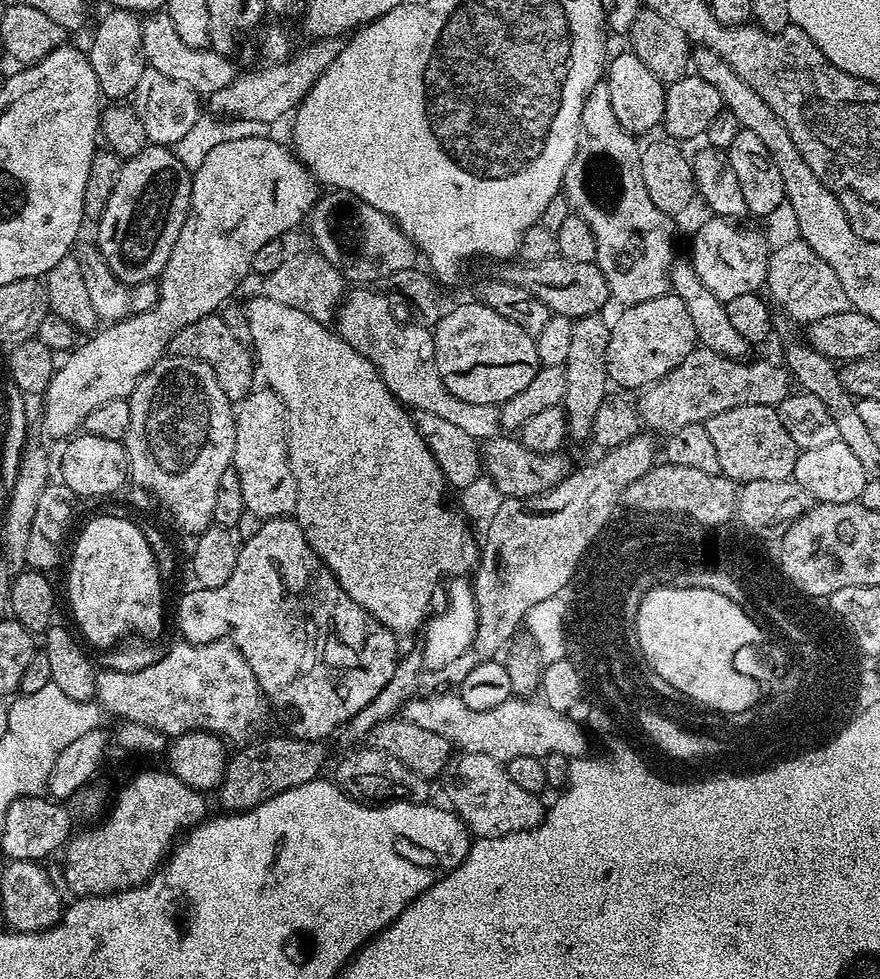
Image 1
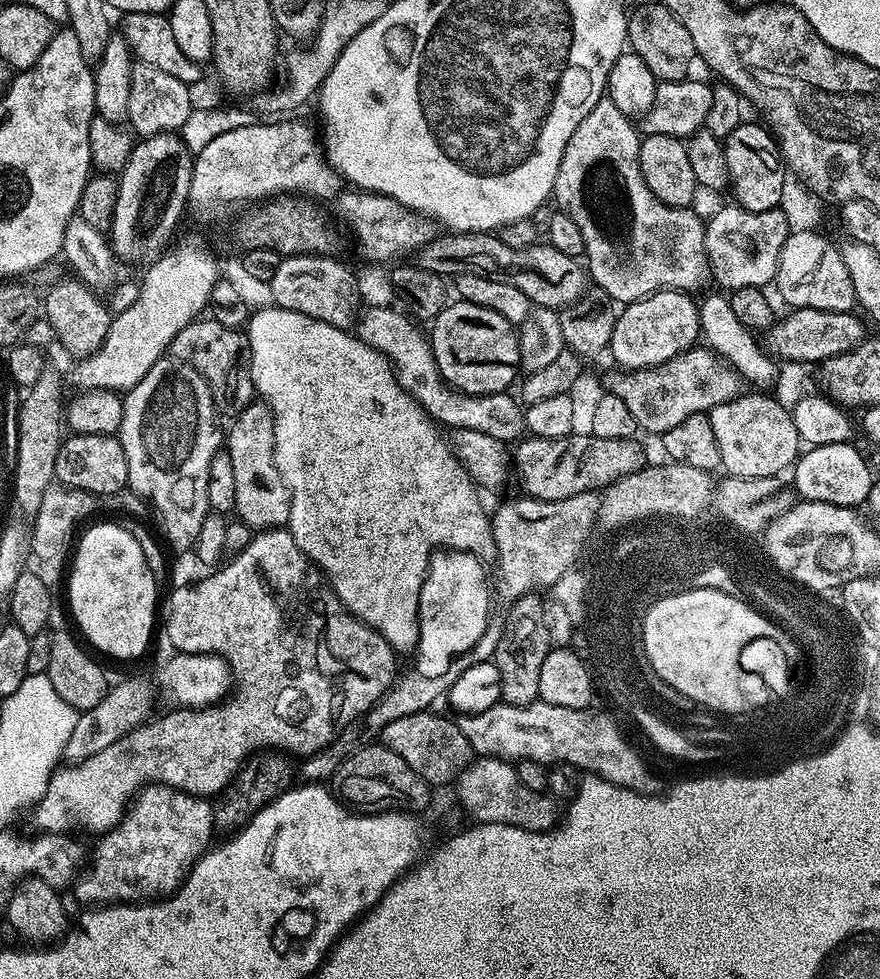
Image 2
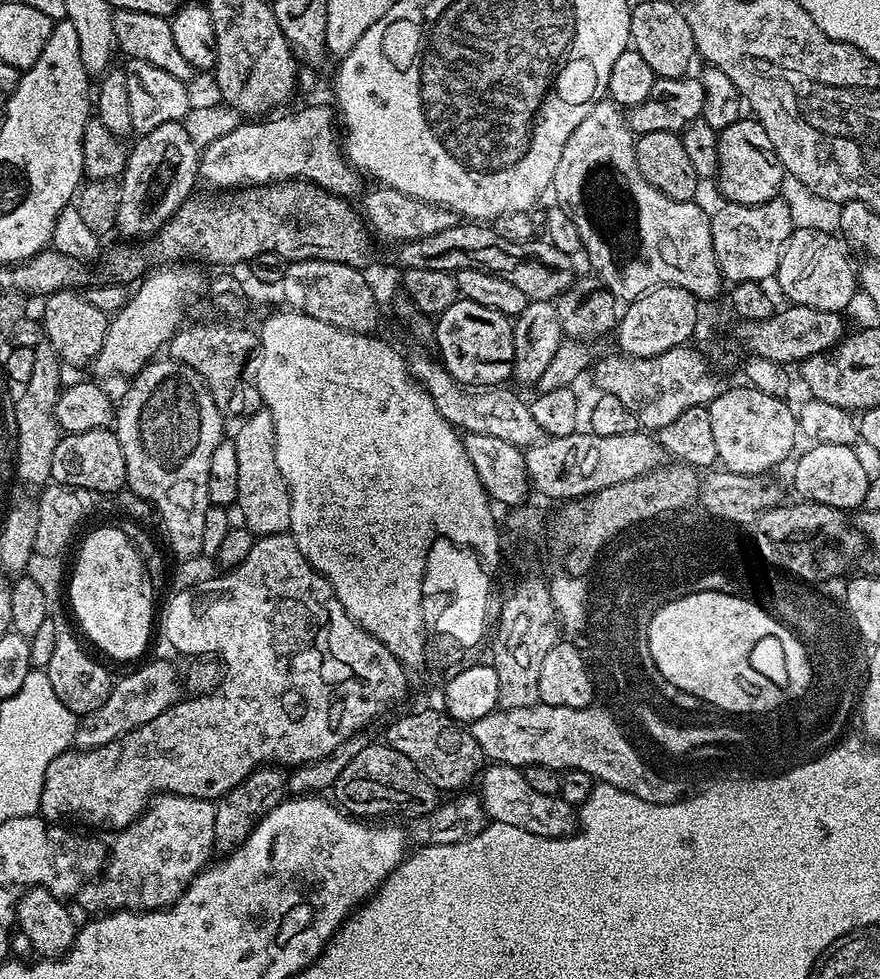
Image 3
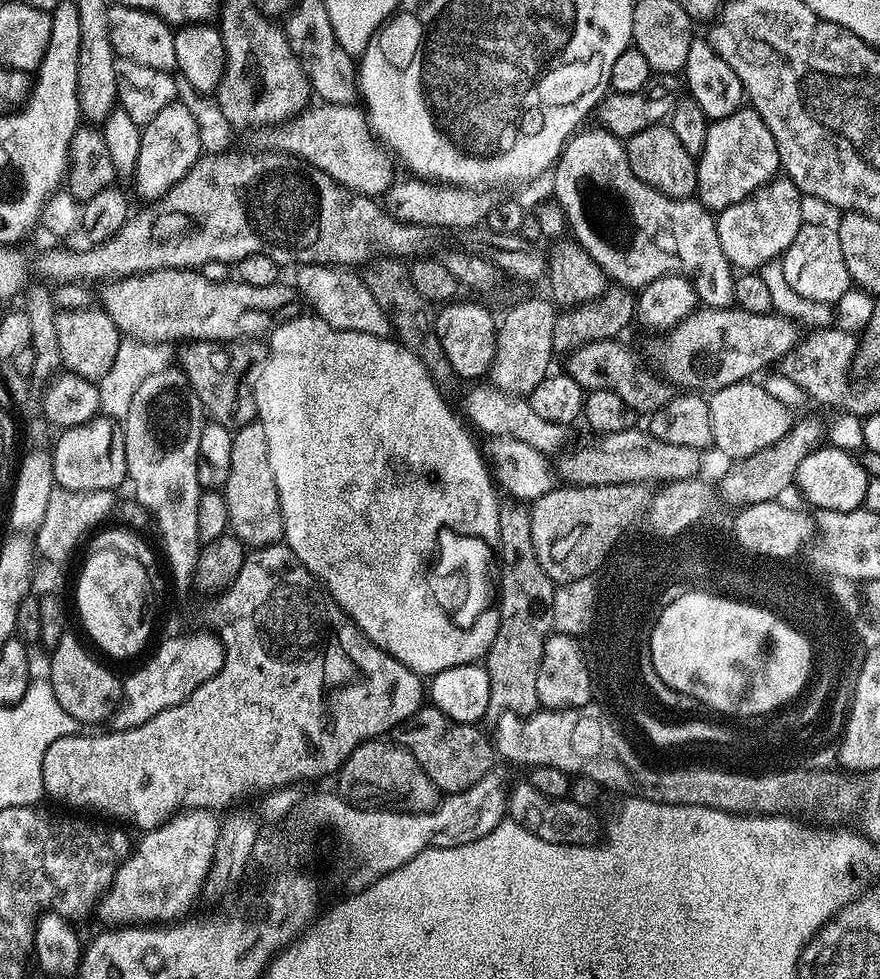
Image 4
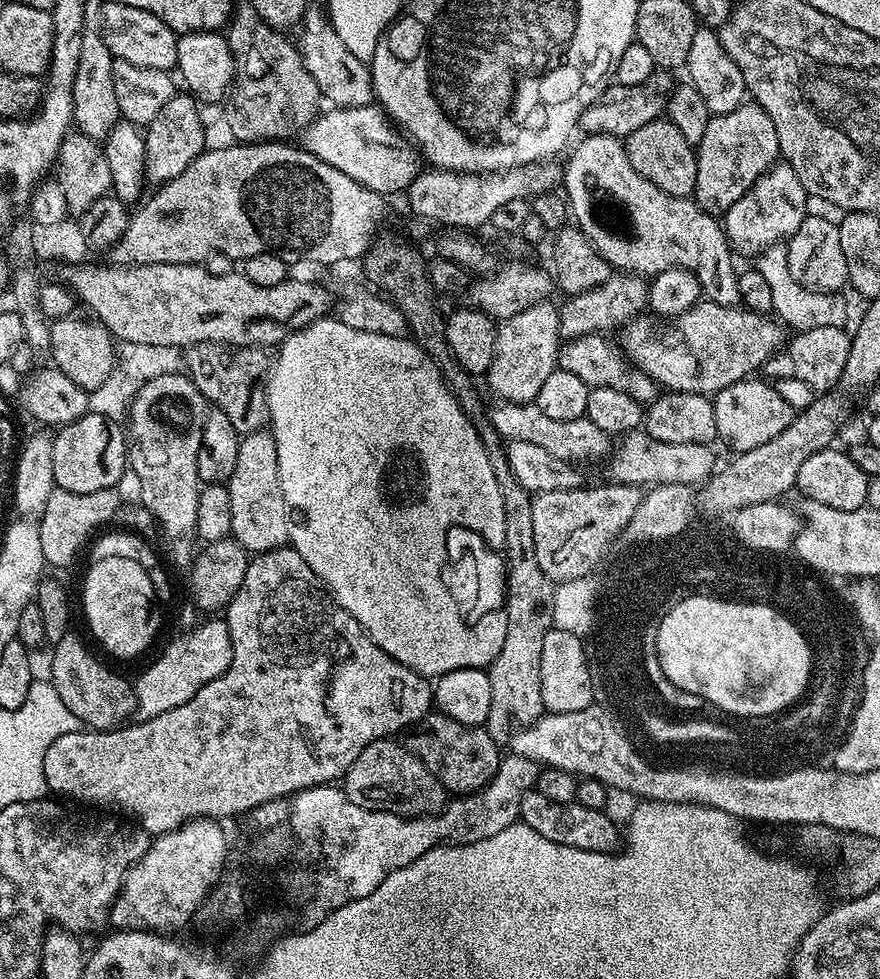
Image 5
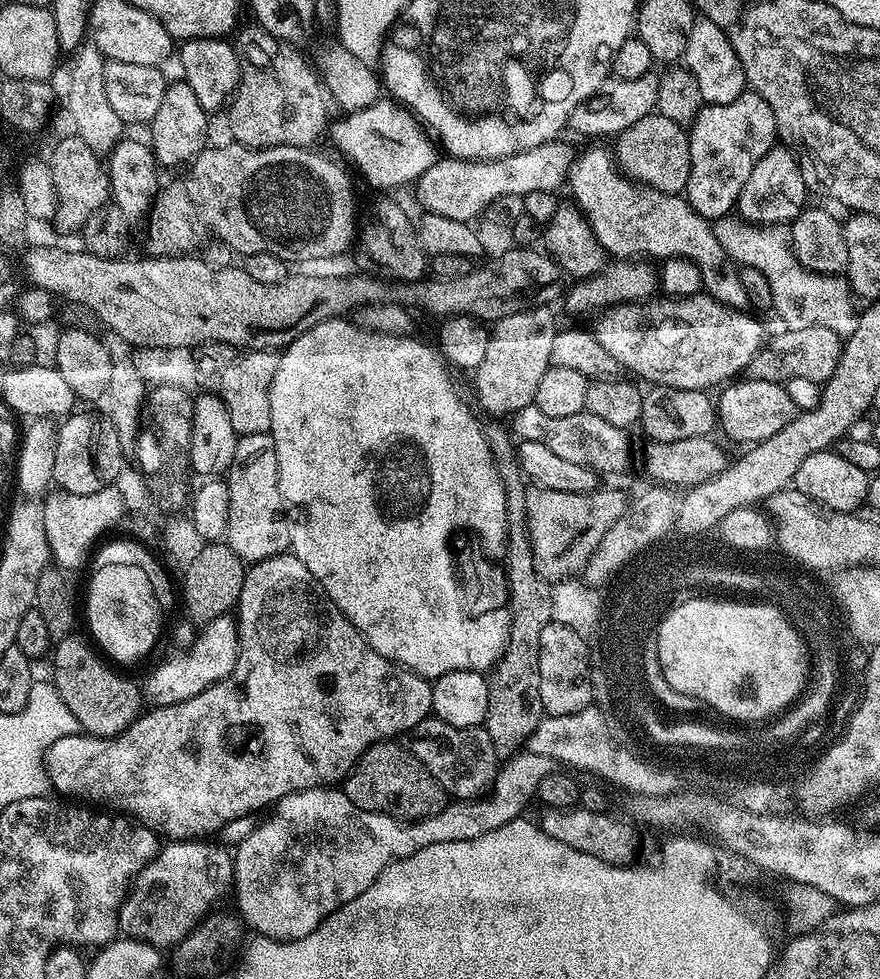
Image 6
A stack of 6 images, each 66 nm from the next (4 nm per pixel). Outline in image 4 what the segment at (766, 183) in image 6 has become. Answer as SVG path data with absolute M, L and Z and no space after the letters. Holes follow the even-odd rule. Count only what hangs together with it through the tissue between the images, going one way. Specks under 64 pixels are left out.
M776 178L734 206L721 209L716 216L716 229L722 252L737 271L757 271L779 259L798 234L802 216L802 193L792 180Z

